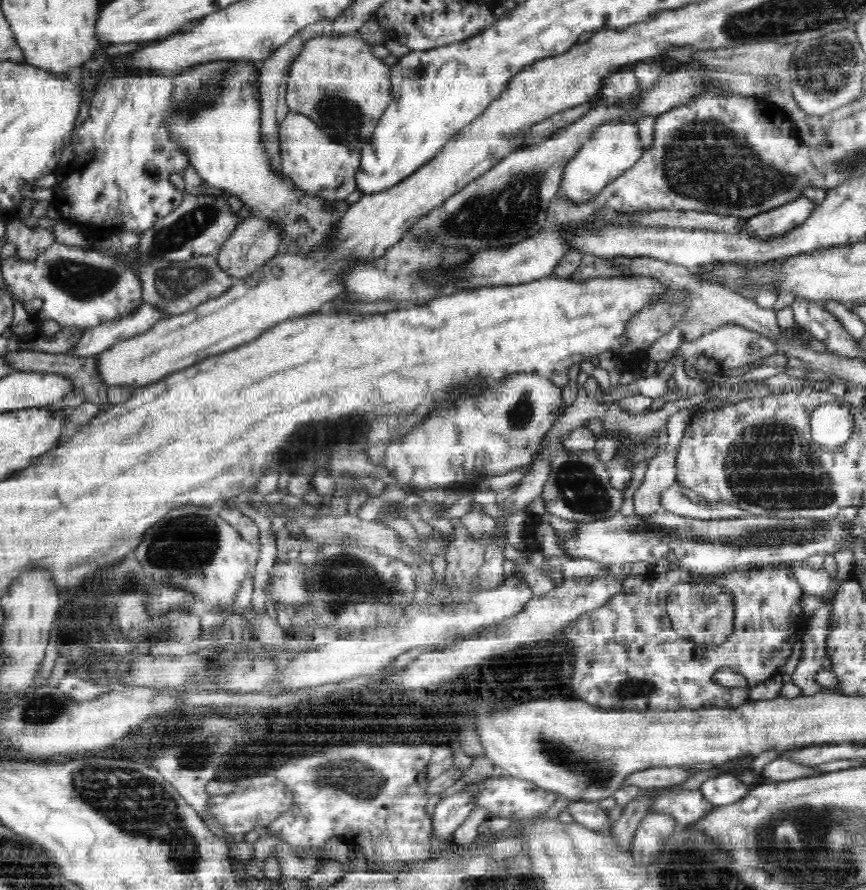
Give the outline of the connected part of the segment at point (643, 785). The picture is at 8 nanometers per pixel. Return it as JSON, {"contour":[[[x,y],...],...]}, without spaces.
{"contour":[[[661,766],[634,772],[625,781],[626,786],[633,784],[640,789],[656,789],[658,787],[681,784],[694,776],[694,771],[688,771],[682,766]]]}

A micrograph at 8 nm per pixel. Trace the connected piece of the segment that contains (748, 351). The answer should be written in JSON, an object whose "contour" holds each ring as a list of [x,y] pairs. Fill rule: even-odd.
{"contour":[[[725,324],[712,332],[703,334],[700,338],[690,342],[686,341],[676,348],[678,352],[674,356],[684,357],[686,368],[695,367],[713,374],[722,374],[731,368],[743,364],[754,363],[759,359],[778,354],[777,344],[766,338],[763,334],[748,330],[740,325]]]}

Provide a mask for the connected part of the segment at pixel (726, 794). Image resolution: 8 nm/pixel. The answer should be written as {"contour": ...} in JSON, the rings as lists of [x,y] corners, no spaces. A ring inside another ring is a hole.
{"contour":[[[720,772],[715,777],[705,780],[699,791],[707,801],[718,807],[737,803],[748,794],[750,786],[744,784],[730,772]]]}

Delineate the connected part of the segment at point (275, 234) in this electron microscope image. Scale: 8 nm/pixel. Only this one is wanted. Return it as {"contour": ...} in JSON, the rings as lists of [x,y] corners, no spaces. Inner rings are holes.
{"contour":[[[251,214],[234,229],[230,238],[221,246],[218,252],[218,265],[228,275],[235,278],[247,277],[250,273],[256,272],[267,260],[270,260],[270,257],[280,252],[280,241],[281,232],[277,227],[274,227],[274,224]]]}

